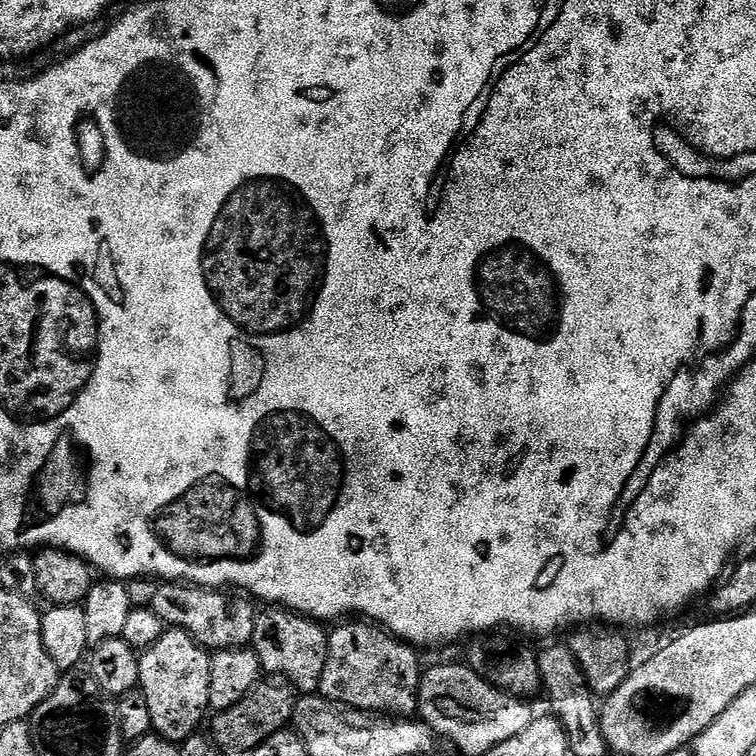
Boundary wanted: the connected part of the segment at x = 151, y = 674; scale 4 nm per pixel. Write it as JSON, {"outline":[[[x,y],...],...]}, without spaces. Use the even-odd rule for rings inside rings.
{"outline":[[[168,628],[145,652],[139,653],[140,657],[140,686],[138,691],[143,694],[150,709],[150,722],[152,732],[163,740],[183,742],[201,731],[200,723],[209,715],[210,709],[210,662],[212,657],[207,648],[202,647],[190,634],[181,628]]]}

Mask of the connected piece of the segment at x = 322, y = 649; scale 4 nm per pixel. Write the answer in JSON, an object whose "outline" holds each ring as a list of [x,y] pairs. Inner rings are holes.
{"outline":[[[272,606],[264,611],[257,615],[250,645],[258,654],[261,669],[269,677],[283,678],[297,693],[315,693],[320,687],[322,670],[326,670],[329,629],[321,621],[283,606]]]}

